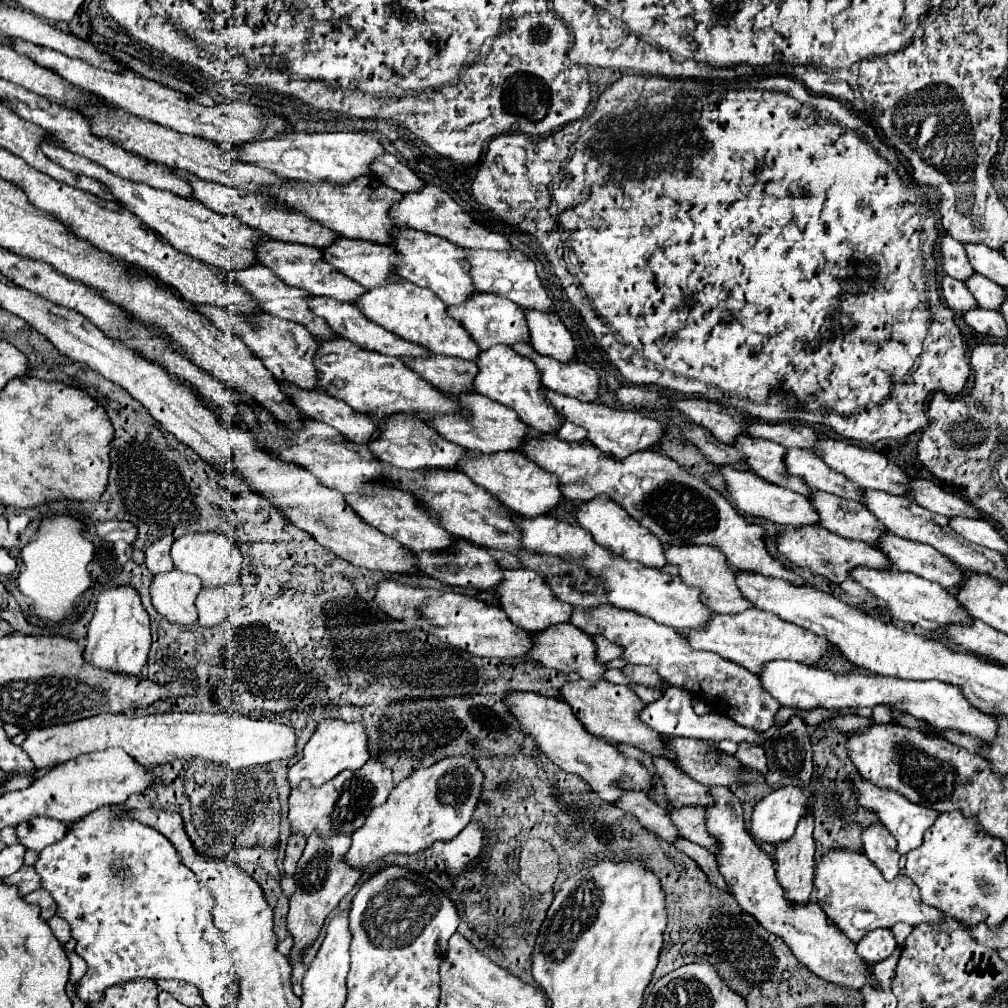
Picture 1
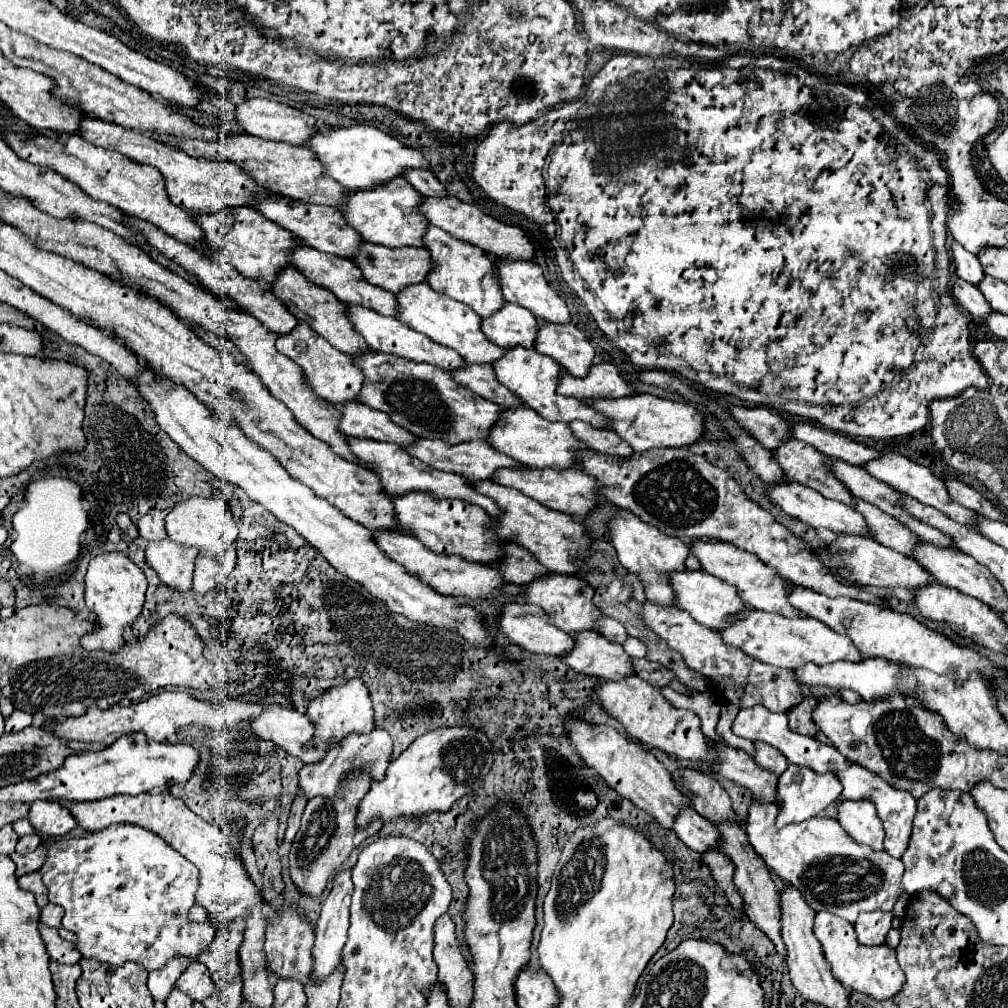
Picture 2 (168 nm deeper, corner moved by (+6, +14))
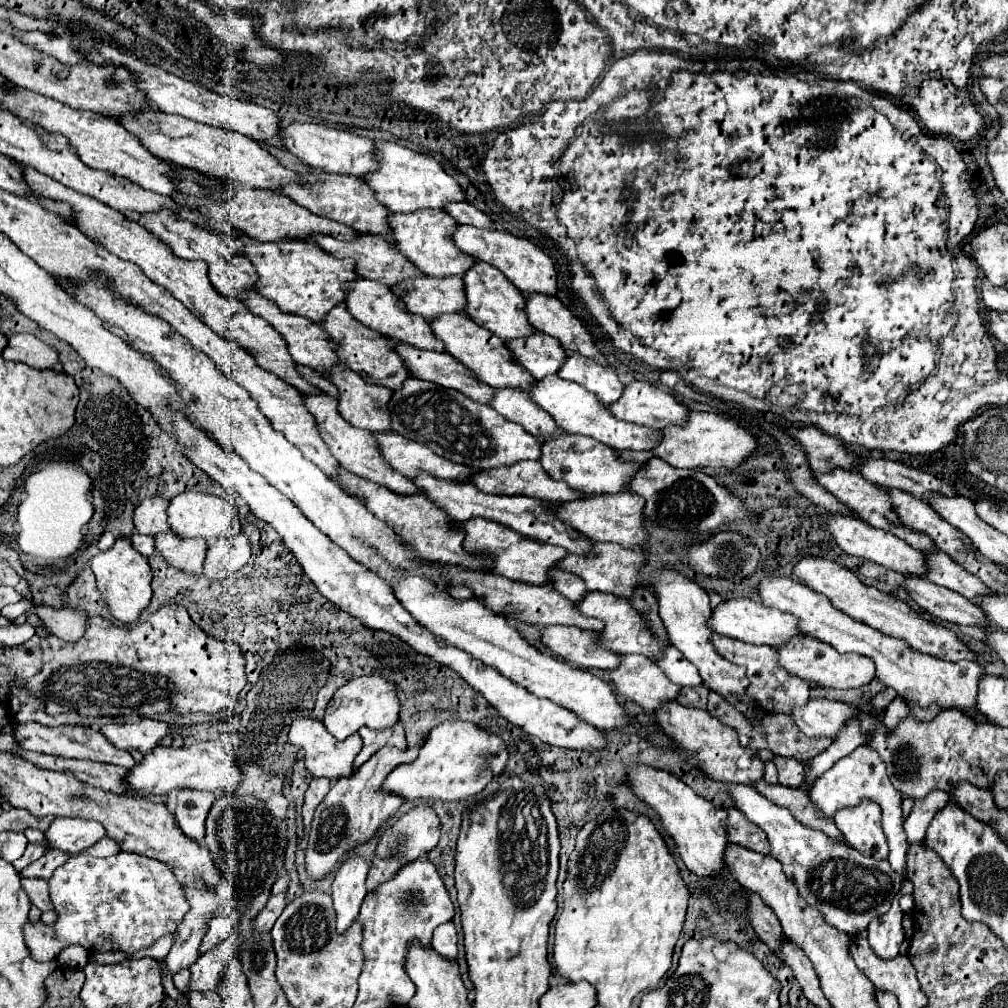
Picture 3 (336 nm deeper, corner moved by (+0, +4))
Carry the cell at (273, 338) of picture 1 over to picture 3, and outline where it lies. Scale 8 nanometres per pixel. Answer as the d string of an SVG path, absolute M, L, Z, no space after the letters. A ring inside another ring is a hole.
M344 366L332 368L330 382L340 390L340 414L346 422L370 432L390 432L388 402L392 392L388 388L368 384Z

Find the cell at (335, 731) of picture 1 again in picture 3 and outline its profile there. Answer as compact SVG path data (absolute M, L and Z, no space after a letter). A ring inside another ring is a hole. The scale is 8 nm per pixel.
M368 674L368 676L352 678L332 696L324 714L324 726L336 740L344 740L352 732L358 732L360 726L368 726L372 730L392 728L398 722L398 712L400 712L400 704L398 704L396 684L380 674Z

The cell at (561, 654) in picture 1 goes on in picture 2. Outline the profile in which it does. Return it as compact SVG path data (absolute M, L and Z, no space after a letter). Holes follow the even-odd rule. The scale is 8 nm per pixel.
M586 630L574 636L574 648L570 654L562 654L560 660L568 664L574 672L604 680L620 680L634 674L630 656L620 644L608 642L594 630Z

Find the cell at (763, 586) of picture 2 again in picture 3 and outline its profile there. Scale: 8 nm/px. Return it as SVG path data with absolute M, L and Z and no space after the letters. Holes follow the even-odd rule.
M764 578L758 586L758 596L762 604L770 608L778 608L782 612L794 614L800 618L800 628L810 636L834 646L838 652L858 652L868 656L876 662L876 676L888 686L898 690L904 702L918 704L928 708L930 704L944 708L958 708L958 710L974 710L976 694L978 694L978 678L982 668L976 662L960 660L960 662L944 662L936 656L922 654L912 650L906 640L886 636L868 624L850 618L848 614L840 612L832 606L832 602L818 592L812 592L808 586L792 580L792 578Z

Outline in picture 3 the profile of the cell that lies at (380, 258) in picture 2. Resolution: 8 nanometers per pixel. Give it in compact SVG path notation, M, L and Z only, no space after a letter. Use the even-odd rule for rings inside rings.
M458 276L412 278L392 290L406 302L410 312L424 316L428 322L442 314L464 314L466 308L464 282Z

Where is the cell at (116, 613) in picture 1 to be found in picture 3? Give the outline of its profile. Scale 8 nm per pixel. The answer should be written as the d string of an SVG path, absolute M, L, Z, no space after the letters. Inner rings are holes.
M120 536L112 548L108 548L108 550L104 550L92 558L92 570L96 574L96 586L102 594L102 600L110 606L112 616L120 624L132 624L140 616L140 612L148 606L148 602L152 598L152 590L150 590L152 570L150 570L148 558L142 556L140 552L136 552L128 540L130 538Z

